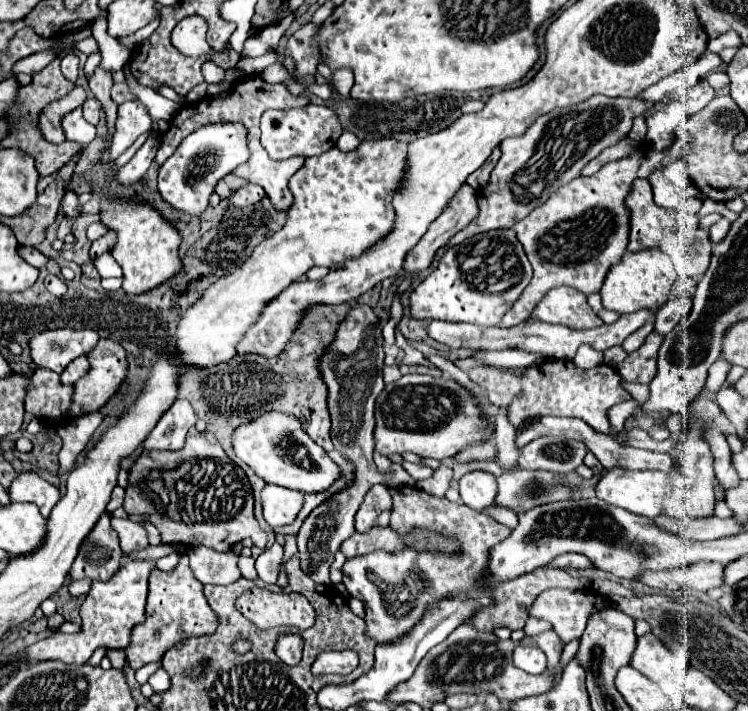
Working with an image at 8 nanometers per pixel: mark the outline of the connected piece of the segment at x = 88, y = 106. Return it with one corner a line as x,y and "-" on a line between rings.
87,98
85,104
83,104
83,118
89,124
97,124
99,122
99,112
101,112
99,102
95,102
95,98

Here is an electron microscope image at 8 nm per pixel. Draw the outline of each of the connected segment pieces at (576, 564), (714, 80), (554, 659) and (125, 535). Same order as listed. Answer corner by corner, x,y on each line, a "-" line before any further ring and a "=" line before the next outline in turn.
563,554
561,558
555,558
551,562
551,566
559,566
559,568
593,568
593,562
583,556
583,554
=
711,72
711,74
707,76
707,82
711,84
711,88
721,90
721,88
725,88
725,86
727,86
729,78
727,78
727,74
725,74
725,72
=
551,630
551,632
543,632
539,636
529,638
527,642
535,642
545,654
547,654
547,672
553,672
555,684
561,678
561,670
559,670
559,662
561,662
561,652
563,652
563,640
=
113,518
113,520
111,520
111,526
113,526
115,532
119,534
121,550
123,550
125,556
129,556
129,554
135,552
135,550
143,550
143,548
149,544
145,528
143,528
141,524
137,524
137,522

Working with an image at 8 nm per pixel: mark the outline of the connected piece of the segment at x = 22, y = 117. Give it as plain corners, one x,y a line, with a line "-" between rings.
55,58
55,60
53,60
51,64
47,64
41,72
33,74
33,80
31,80
29,84
25,84
25,86
19,88
19,96
17,96
17,100
15,100
15,106
11,106
11,110
7,112
13,130
11,130
11,134
9,134
7,138
3,138
1,146
3,146
3,148
19,148
19,150
31,154
31,156
35,158
35,166
37,166
37,170
39,170
39,174
41,174
43,178
49,176
49,174
53,174
53,172
57,172
65,162
71,160
71,156
75,156
75,154
81,150
79,146
75,146
75,142
63,142
63,144
59,144
59,146
49,144
49,142
41,136
41,132
39,132
39,128
37,128
37,120
39,120
41,110
43,110
47,104
51,104
51,102
55,102
55,100
61,100
61,98
63,98
65,94
69,94
73,88
75,88
75,84
73,84
73,82
67,82
67,78
63,78
61,70
59,70
59,58

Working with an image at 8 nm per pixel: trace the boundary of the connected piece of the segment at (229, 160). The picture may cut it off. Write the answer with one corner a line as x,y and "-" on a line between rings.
215,124
203,126
189,134
175,154
159,170
159,192
165,202
175,210
189,216
201,216
209,206
209,196
217,180
231,170
231,164
247,160
247,130
239,124

